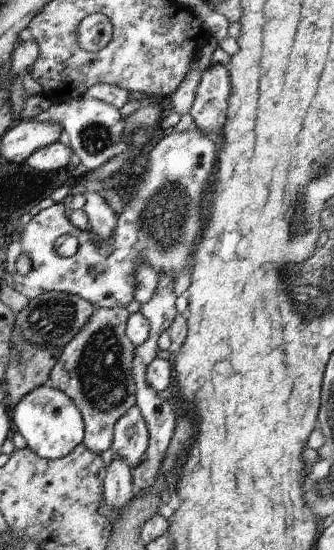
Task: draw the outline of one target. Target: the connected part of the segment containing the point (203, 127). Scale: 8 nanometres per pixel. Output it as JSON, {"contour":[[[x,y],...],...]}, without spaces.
{"contour":[[[220,63],[212,64],[201,72],[196,97],[190,108],[193,123],[204,135],[218,135],[224,129],[228,99],[232,93],[228,68]]]}

